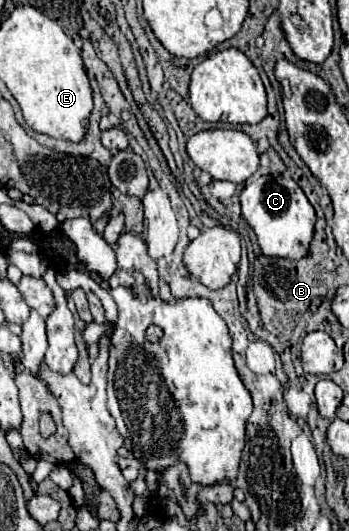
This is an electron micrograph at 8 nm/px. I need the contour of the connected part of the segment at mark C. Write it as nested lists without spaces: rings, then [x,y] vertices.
[[[266,174],[246,182],[240,194],[240,204],[242,204],[242,218],[256,232],[262,254],[290,260],[300,260],[308,254],[308,246],[314,236],[316,214],[302,188],[290,176]]]

